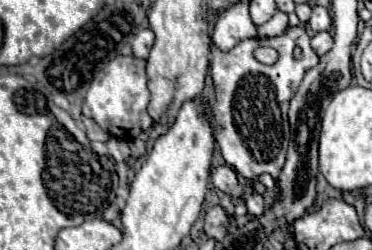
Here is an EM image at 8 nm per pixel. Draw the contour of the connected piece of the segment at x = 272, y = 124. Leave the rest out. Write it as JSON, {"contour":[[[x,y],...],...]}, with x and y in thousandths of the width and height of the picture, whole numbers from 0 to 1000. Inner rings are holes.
{"contour":[[[772,108],[755,140],[728,148],[728,156],[659,156],[637,172],[616,204],[594,204],[583,180],[567,180],[567,252],[562,252],[562,292],[573,308],[578,340],[578,420],[573,420],[573,468],[578,468],[578,556],[589,572],[594,620],[610,660],[632,676],[637,700],[648,700],[664,724],[685,724],[696,692],[723,692],[734,716],[745,716],[761,652],[766,652],[766,612],[777,556],[766,540],[777,532],[777,476],[772,476],[772,436],[788,372],[798,372],[798,340],[809,340],[809,308],[852,260],[858,220],[836,196],[831,180],[831,140],[820,132],[815,108]],[[696,180],[723,180],[745,196],[750,236],[739,260],[707,260],[691,236],[680,236],[680,196]],[[788,188],[815,196],[815,228],[798,244],[788,228]]]}

